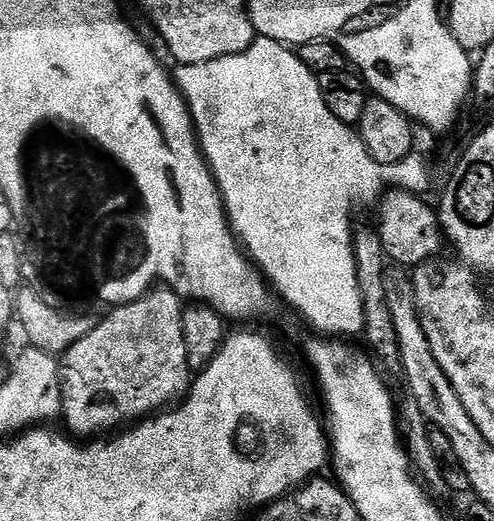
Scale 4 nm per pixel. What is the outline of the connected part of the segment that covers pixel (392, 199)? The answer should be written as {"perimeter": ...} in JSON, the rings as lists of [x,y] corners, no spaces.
{"perimeter":[[[390,188],[381,195],[379,209],[376,211],[377,235],[381,238],[386,259],[390,263],[397,262],[393,264],[401,268],[410,268],[409,266],[420,268],[432,263],[434,261],[432,258],[447,246],[438,211],[434,207],[432,210],[419,195],[420,193],[411,190]]]}

